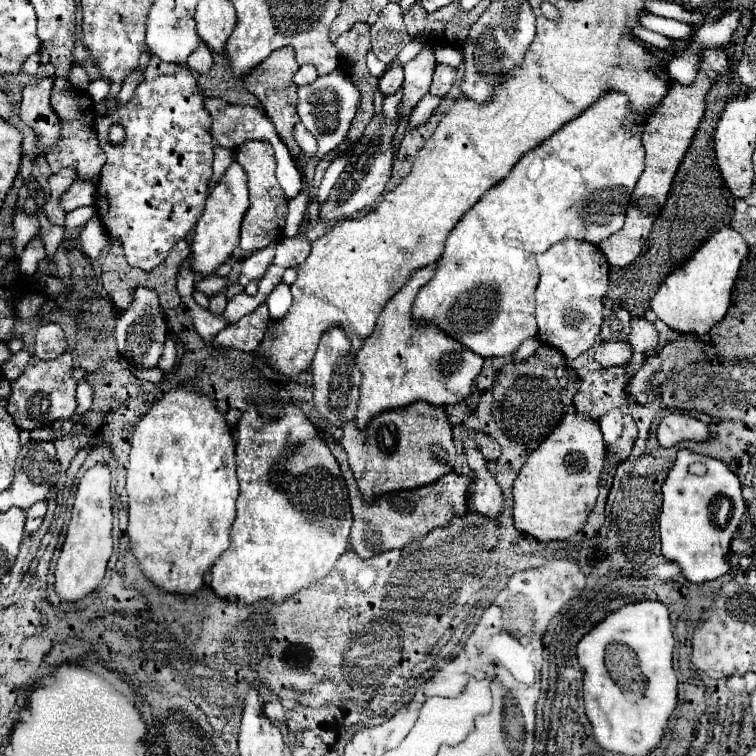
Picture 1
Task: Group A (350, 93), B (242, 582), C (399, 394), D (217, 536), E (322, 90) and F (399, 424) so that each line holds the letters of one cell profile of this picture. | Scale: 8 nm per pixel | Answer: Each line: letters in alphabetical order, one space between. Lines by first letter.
A E
B
C
D
F

